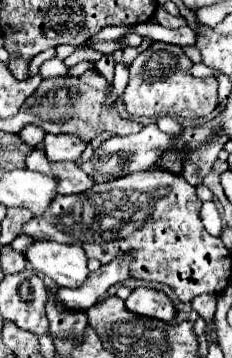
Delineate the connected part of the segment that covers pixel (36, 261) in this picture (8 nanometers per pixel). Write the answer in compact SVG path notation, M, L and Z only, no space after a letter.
M33 242L23 254L33 270L51 276L59 286L65 288L77 288L89 274L87 256L77 244Z

